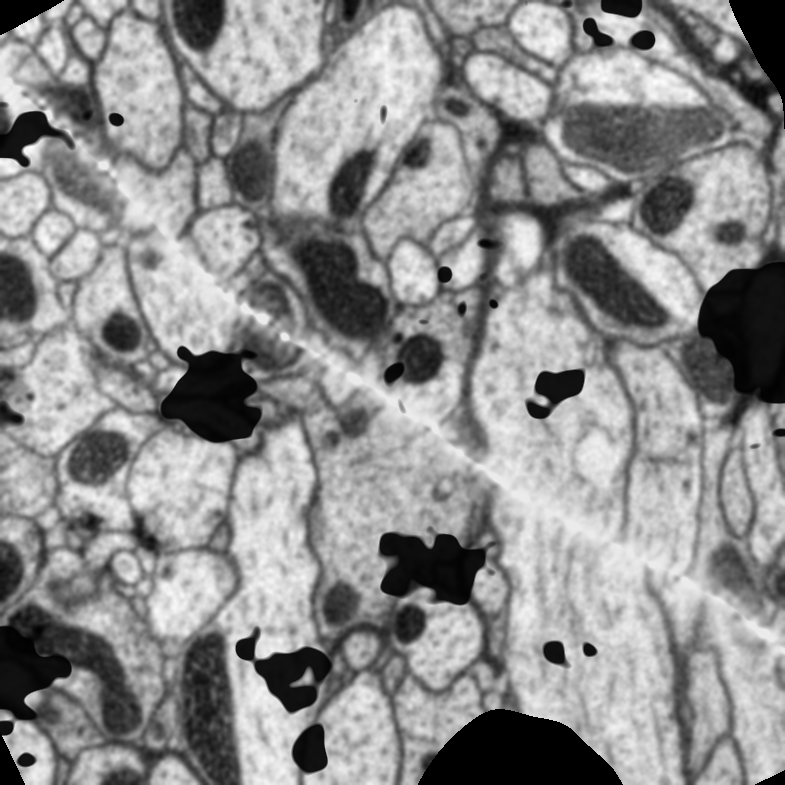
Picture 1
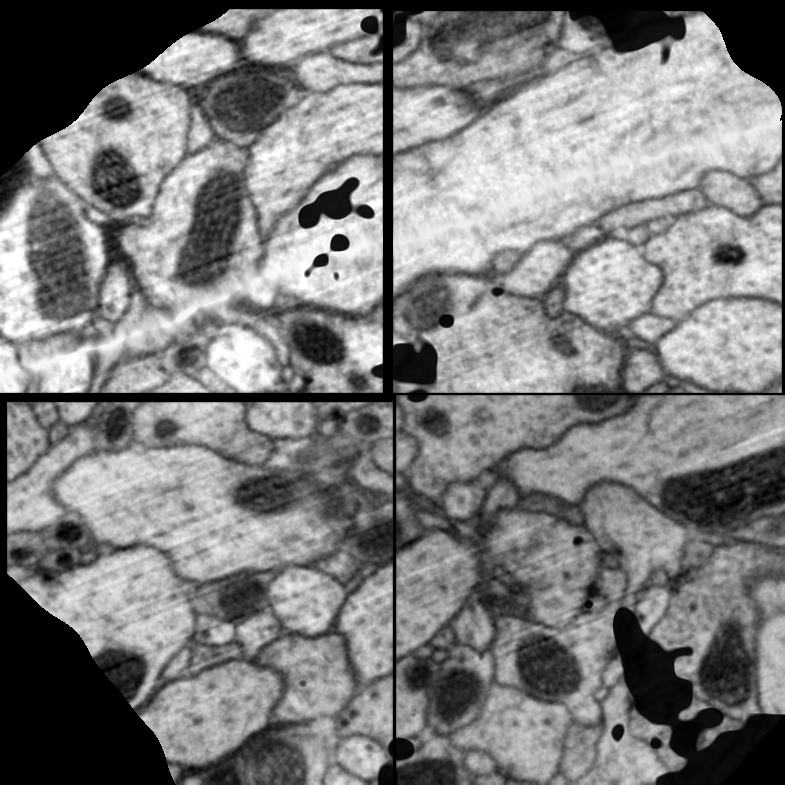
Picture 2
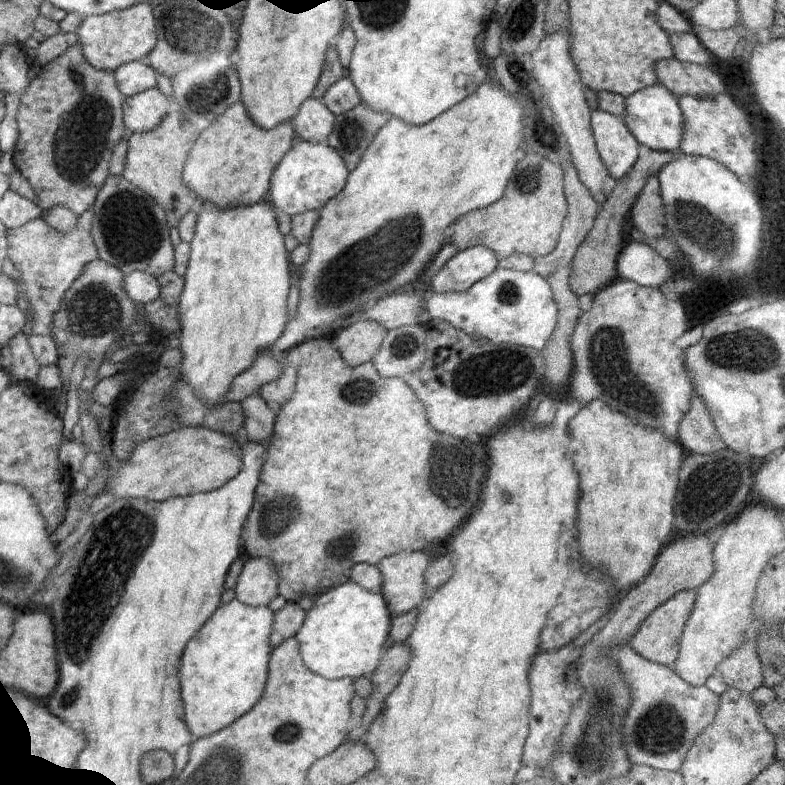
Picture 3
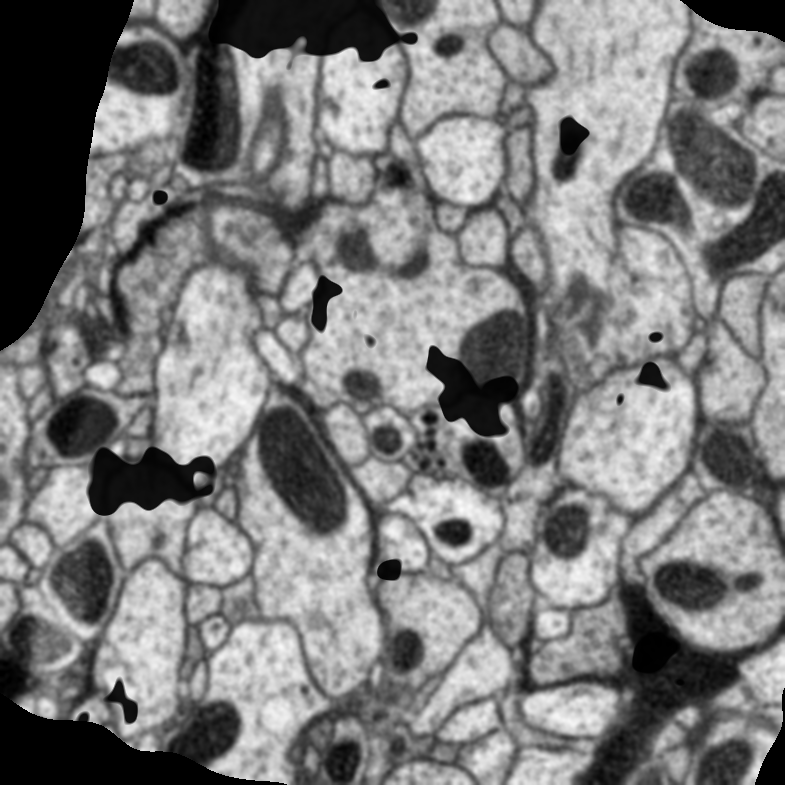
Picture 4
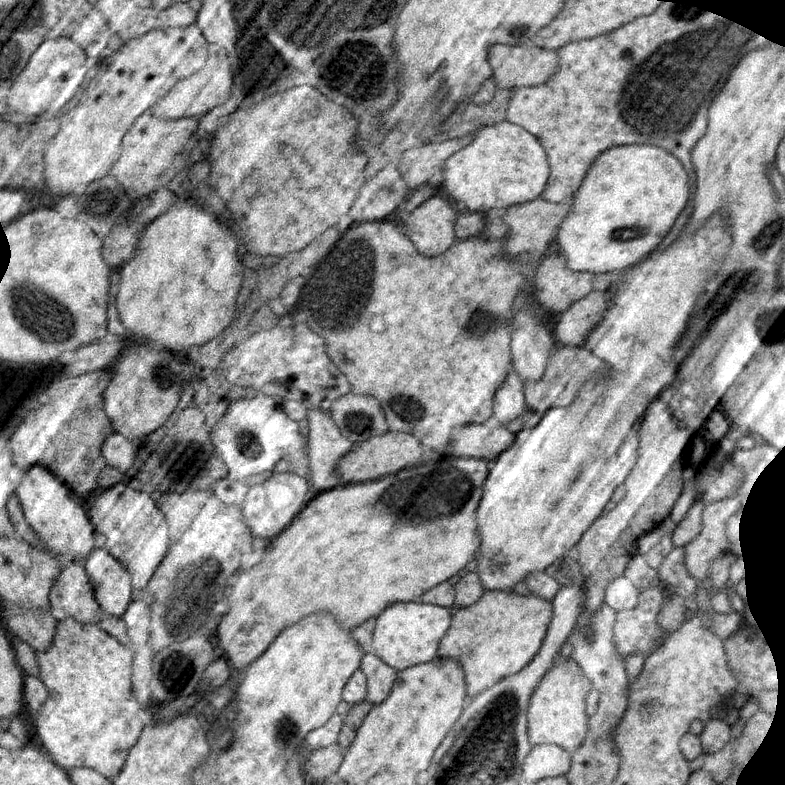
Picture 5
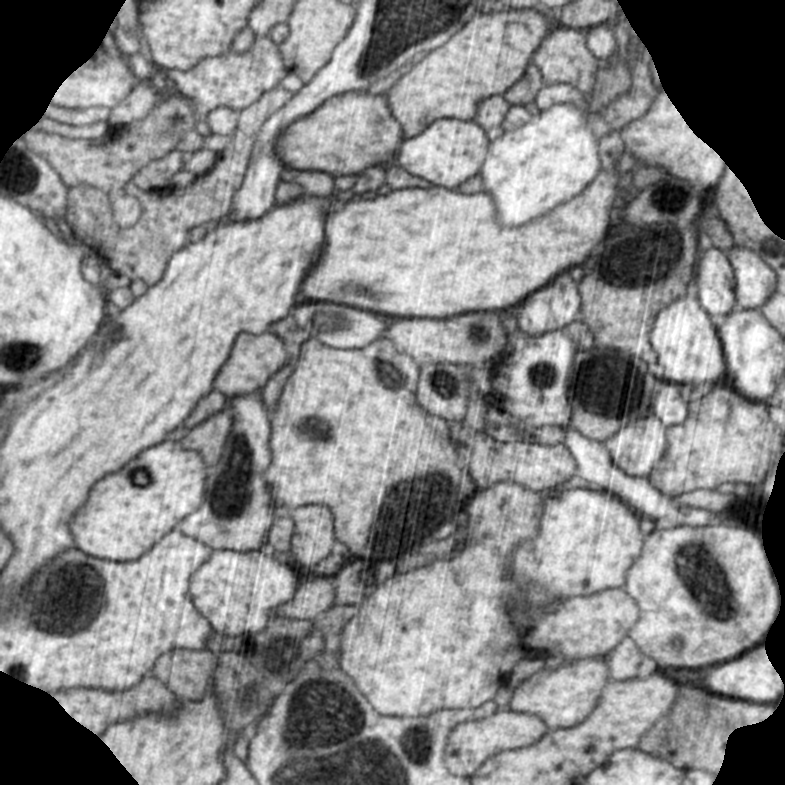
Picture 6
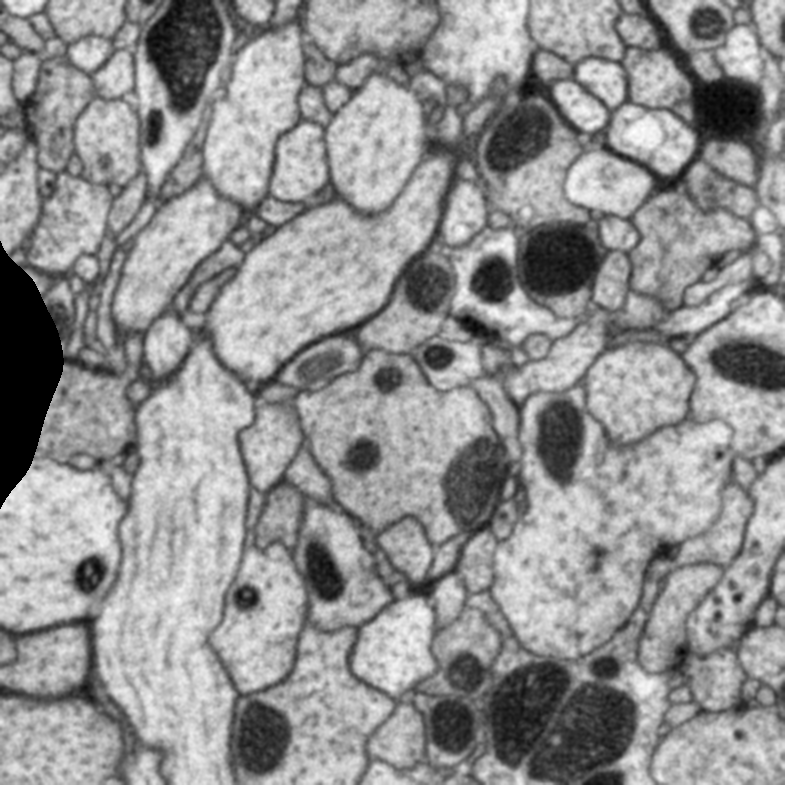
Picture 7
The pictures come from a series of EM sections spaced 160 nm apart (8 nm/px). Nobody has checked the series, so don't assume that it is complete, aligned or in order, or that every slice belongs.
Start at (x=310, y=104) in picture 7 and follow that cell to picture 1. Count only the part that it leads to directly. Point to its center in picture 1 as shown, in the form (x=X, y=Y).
(x=215, y=188)

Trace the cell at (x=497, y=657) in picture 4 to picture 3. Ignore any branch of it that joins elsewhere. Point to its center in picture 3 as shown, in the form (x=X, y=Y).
(x=556, y=72)

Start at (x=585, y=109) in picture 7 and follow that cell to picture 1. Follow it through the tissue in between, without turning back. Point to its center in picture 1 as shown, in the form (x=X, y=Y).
(x=516, y=95)

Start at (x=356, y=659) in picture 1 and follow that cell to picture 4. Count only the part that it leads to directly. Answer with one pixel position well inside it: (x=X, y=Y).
(x=353, y=177)

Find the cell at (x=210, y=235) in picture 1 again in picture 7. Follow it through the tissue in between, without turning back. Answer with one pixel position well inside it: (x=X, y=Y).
(x=303, y=171)

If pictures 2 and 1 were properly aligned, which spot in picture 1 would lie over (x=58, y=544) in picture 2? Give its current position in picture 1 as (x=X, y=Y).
(x=344, y=12)

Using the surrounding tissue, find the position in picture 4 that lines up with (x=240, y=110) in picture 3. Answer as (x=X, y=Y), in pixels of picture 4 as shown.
(x=130, y=579)

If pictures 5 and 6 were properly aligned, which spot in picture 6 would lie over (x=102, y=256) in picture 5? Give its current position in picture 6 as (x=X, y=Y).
(x=630, y=608)

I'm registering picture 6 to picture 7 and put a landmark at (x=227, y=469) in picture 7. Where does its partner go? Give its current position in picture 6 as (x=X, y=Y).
(x=214, y=358)

